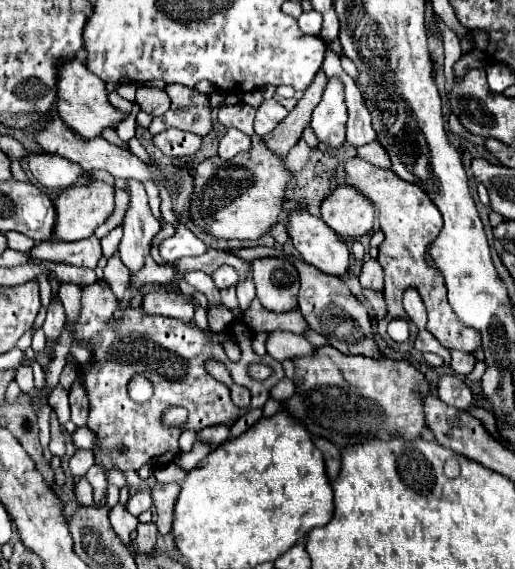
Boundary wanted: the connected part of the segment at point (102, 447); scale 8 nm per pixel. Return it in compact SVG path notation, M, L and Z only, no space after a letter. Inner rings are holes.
M104 281L84 285L80 299L80 315L74 321L74 331L72 331L76 341L86 341L92 347L92 357L94 357L92 363L78 365L78 371L82 371L82 381L90 401L90 415L86 425L96 435L92 453L96 465L102 465L106 471L110 469L138 471L144 465L156 469L172 463L180 451L178 439L182 431L202 431L204 427L220 425L220 423L232 425L248 409L264 407L264 403L270 397L270 389L284 377L282 365L270 355L260 359L260 363L272 369L272 375L268 379L254 381L248 375L248 367L252 363L258 363L258 355L252 351L252 331L246 327L246 323L240 317L234 319L234 323L228 329L228 333L236 337L242 349L242 359L238 363L232 363L226 357L216 333L212 339L208 339L204 331L200 331L194 323L184 325L182 321L172 317L148 315L140 307L136 309L126 307L120 323L110 327L116 309L118 309L118 299L114 297L110 285L106 285ZM208 359L222 361L230 371L232 381L250 391L252 399L248 407L238 407L232 403L230 387L216 381L206 371ZM136 373L142 373L154 387L154 395L146 403L136 403L128 397L128 383ZM168 407L184 407L188 411L186 423L178 427L164 425L162 411ZM120 443L126 447L122 455L118 453Z

